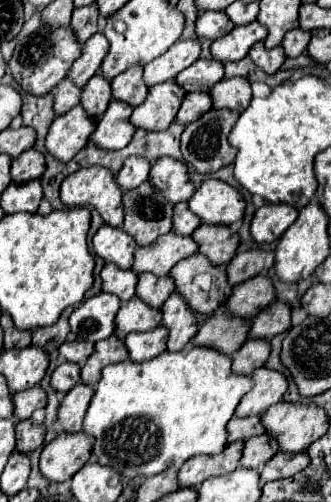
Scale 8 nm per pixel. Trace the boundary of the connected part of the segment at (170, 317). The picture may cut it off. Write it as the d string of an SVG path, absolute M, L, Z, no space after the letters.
M175 290L167 302L163 304L163 326L169 330L169 342L167 350L177 352L187 346L187 342L197 334L199 324L195 318L195 312L189 310L189 304L185 304L183 296Z

